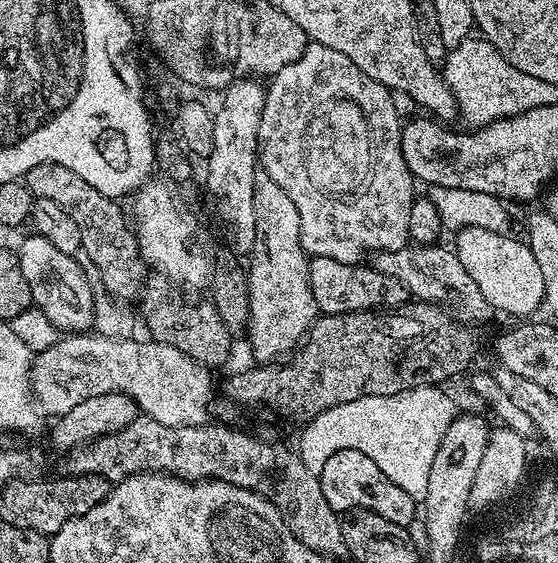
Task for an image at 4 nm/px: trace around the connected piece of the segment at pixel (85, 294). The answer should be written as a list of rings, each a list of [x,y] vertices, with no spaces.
[[[34,233],[20,247],[17,254],[21,261],[21,273],[29,281],[29,293],[32,304],[52,322],[59,333],[87,333],[95,323],[95,295],[91,292],[91,283],[83,272],[84,264],[76,256],[61,253],[54,245],[49,245],[45,237]]]

